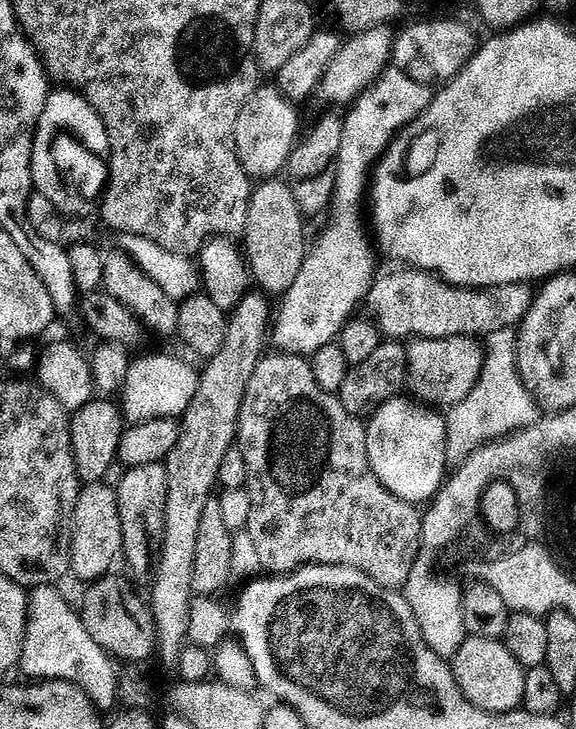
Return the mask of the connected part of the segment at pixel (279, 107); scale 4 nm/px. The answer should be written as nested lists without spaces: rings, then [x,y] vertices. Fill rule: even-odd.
[[[275,85],[262,86],[255,90],[239,108],[232,122],[232,138],[236,145],[237,160],[254,180],[270,180],[285,169],[298,134],[297,108]]]

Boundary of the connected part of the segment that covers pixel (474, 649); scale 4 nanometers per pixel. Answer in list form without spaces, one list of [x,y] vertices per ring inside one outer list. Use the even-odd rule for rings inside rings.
[[[468,636],[456,655],[451,657],[450,667],[456,687],[460,689],[465,700],[487,712],[514,712],[521,707],[524,698],[522,692],[522,676],[520,680],[519,661],[516,655],[504,644],[503,639],[491,640]]]

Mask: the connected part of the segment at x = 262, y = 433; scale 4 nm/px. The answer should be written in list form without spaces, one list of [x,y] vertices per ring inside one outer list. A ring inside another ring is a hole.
[[[276,354],[280,356],[268,356],[265,358],[257,359],[256,365],[250,374],[250,382],[246,386],[246,394],[244,395],[244,401],[242,402],[242,406],[240,407],[240,420],[236,426],[236,439],[235,443],[238,445],[238,452],[240,448],[240,456],[244,459],[244,476],[248,479],[248,484],[246,484],[246,491],[249,496],[248,502],[248,516],[246,523],[246,533],[250,540],[252,546],[254,546],[254,551],[261,563],[261,569],[265,573],[268,574],[287,574],[290,572],[296,571],[297,568],[303,568],[310,564],[340,564],[343,568],[353,568],[354,570],[358,570],[362,574],[366,574],[370,577],[374,582],[378,582],[379,584],[384,585],[385,588],[395,589],[397,586],[403,585],[405,583],[405,579],[410,571],[410,564],[408,564],[408,559],[412,556],[412,551],[416,548],[416,542],[418,546],[418,541],[421,539],[421,525],[422,520],[418,515],[416,517],[417,509],[413,507],[413,505],[408,504],[404,500],[400,500],[395,496],[395,494],[391,493],[390,490],[386,488],[378,480],[378,478],[374,474],[374,470],[371,469],[371,464],[368,461],[368,458],[365,453],[365,425],[363,423],[359,424],[357,417],[347,412],[346,406],[341,402],[339,395],[333,394],[331,392],[324,392],[322,390],[322,386],[318,386],[318,382],[316,381],[316,376],[312,372],[312,365],[309,363],[307,359],[303,356],[295,355],[295,354]]]

